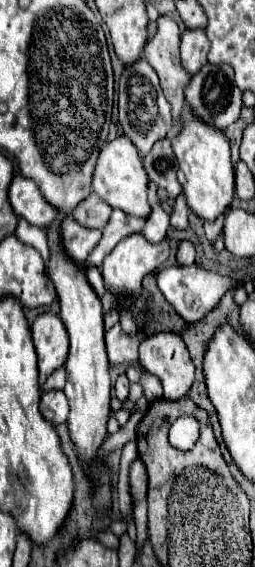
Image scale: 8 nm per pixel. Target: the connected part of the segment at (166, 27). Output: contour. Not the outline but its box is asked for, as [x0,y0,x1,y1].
[145,16,191,122]

